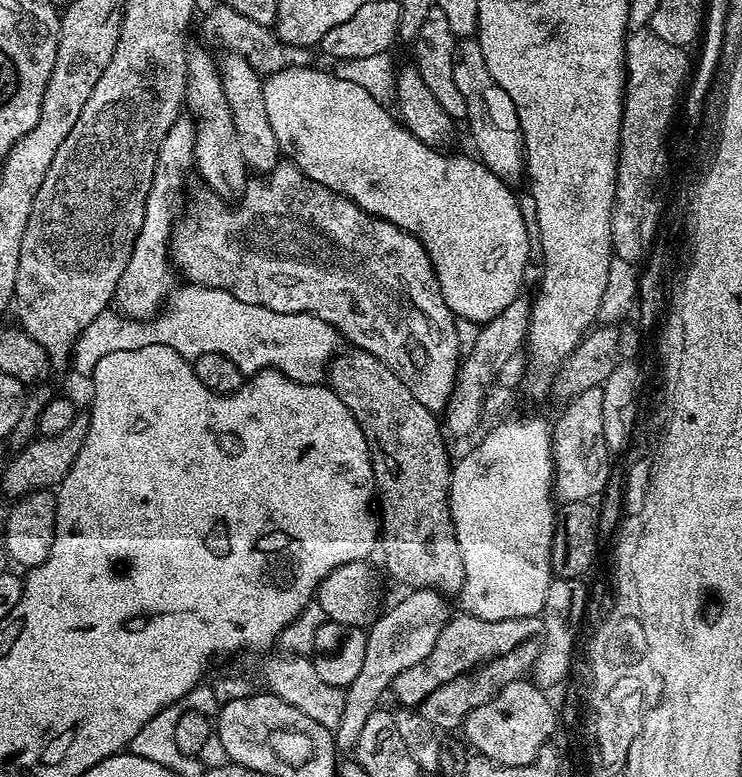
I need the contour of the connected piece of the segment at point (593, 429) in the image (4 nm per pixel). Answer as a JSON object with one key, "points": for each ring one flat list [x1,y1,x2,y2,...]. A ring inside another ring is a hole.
{"points":[[602,387,582,390,582,394,563,405,564,413,557,418,552,428,552,487,557,501,569,504,570,502,592,502,596,495,608,484,608,459,610,453,604,441,602,430]]}

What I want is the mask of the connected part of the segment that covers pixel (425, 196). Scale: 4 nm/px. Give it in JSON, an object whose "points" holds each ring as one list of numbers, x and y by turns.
{"points":[[316,67,284,68,281,72,271,73,264,80,266,114,270,117,270,127,274,129,274,138,278,138,281,153,291,163,298,165,302,174,306,174,306,178,314,178,314,182,350,198,359,208,366,210,371,216,388,220,394,226,398,226,410,235,416,236,418,242,422,242,422,246,434,266,440,293,453,316,461,321,469,320,470,323,476,324,475,326,483,326,498,314,502,314,502,310,506,310,506,306,510,306,510,302,514,302,517,296,521,295,523,288,520,287,523,286,524,275,528,272,528,251,531,248,533,251,534,248,533,241,532,244,528,241,530,229,522,218,517,193,512,193,508,189,511,187,505,181,499,180,485,164,480,163,479,159,473,158,471,155,469,155,470,157,447,156,449,154,447,151,426,146,426,142,418,142,418,138,414,138,414,134,410,134,410,130,405,128,403,123,391,111,388,113,388,108,374,97,371,97,366,90,362,90,360,86,336,76,332,70,323,72,322,69]]}

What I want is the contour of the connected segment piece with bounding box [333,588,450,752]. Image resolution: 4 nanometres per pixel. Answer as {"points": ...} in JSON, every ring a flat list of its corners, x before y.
{"points":[[432,588,411,589,404,595,406,596,392,608,386,608,367,631,365,661,362,662,362,670,358,672,354,682,345,689,347,696,342,708,342,718,333,733,337,751,350,752,355,749,363,725,370,714,377,711,378,702,391,687,392,679,403,670,416,666,430,654,438,640,438,634,450,619,450,611,448,612,445,602,447,599]]}

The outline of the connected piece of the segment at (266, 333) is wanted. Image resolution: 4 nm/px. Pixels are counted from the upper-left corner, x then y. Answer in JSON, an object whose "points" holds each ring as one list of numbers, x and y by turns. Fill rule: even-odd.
{"points":[[198,284,183,287,177,287,167,297,162,311,155,318,130,320,123,314,105,314,94,318,94,322,90,322,86,330,82,330,72,346,70,368,78,375,88,378,91,377,94,366,98,366,99,360,106,358,106,354,114,354,114,350,138,350,147,344,165,344,178,350,178,354,189,362,202,354,217,352,226,354,226,358,230,358,230,362,234,362,234,366,238,366,238,370,245,374,272,368,275,372,286,374,286,378,303,384,319,384,325,379,328,365,332,363,333,356,337,355,341,347,339,344,342,344,340,333,330,322,322,322,322,318,309,312,275,312,269,308,254,306,250,302,234,298,234,294,224,288,206,288]]}

